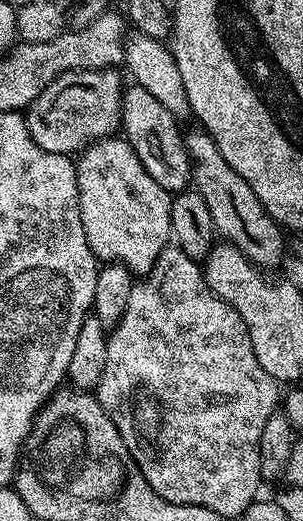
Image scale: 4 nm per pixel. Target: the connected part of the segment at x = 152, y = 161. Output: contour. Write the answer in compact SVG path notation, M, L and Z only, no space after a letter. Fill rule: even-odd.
M131 83L123 91L121 135L130 143L132 150L136 150L136 158L140 158L140 162L144 164L144 170L152 174L152 179L160 182L160 186L164 186L164 190L171 194L185 192L192 184L192 162L188 158L183 129L178 129L178 124L180 124L179 117L173 116L156 97L148 94L148 90Z

